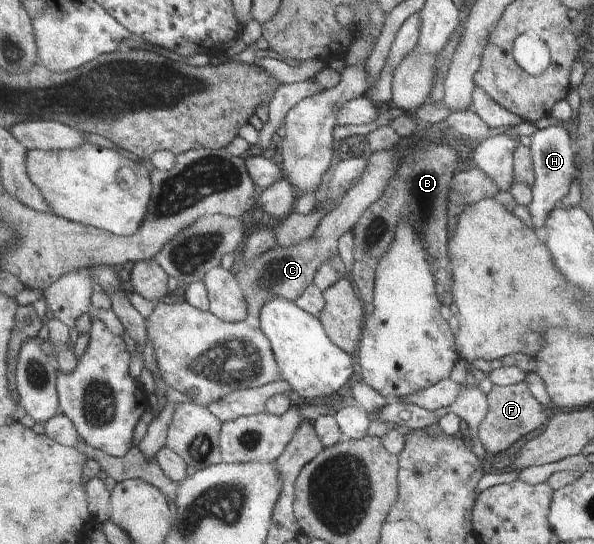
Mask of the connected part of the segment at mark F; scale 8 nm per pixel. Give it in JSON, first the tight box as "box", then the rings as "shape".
{"box":[478,381,549,457],"shape":[[[524,381],[508,386],[492,385],[485,397],[487,413],[478,425],[478,438],[490,457],[499,451],[505,451],[525,433],[548,425],[549,417],[545,413],[545,408],[529,393]]]}

